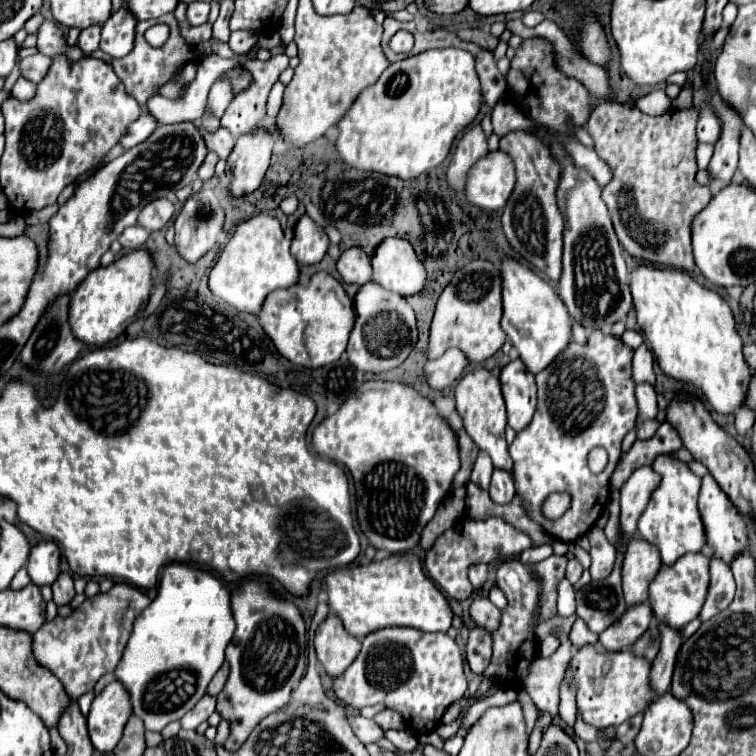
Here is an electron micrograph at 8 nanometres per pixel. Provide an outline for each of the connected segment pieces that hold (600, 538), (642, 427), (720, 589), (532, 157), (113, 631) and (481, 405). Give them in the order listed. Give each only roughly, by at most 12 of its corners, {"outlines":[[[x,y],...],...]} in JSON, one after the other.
{"outlines":[[[592,527],[590,575],[606,579],[616,561],[616,549],[604,531]],[[656,419],[638,421],[638,439],[650,439],[660,423]],[[710,559],[710,591],[700,611],[708,621],[732,603],[730,565]],[[502,137],[518,177],[502,229],[536,271],[556,283],[564,219],[558,167],[546,147]],[[128,583],[32,635],[72,699],[116,669],[150,599]],[[468,371],[456,385],[466,433],[512,471],[500,379]]]}

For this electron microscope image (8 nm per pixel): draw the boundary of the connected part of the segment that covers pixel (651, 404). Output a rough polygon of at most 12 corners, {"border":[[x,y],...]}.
{"border":[[636,385],[640,415],[658,413],[654,385]]}

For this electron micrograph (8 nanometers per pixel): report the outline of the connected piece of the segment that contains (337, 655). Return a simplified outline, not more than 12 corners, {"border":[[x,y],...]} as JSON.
{"border":[[336,615],[318,625],[314,645],[330,677],[342,675],[360,641]]}

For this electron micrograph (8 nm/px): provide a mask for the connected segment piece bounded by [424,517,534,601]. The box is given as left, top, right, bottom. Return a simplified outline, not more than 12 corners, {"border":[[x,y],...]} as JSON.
{"border":[[462,517],[426,551],[424,567],[456,601],[474,593],[470,565],[534,547],[500,517]]}

